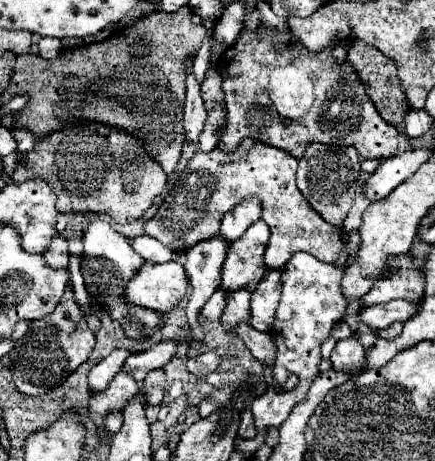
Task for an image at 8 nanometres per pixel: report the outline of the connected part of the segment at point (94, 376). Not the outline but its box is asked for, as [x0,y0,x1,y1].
[88,349,130,391]

